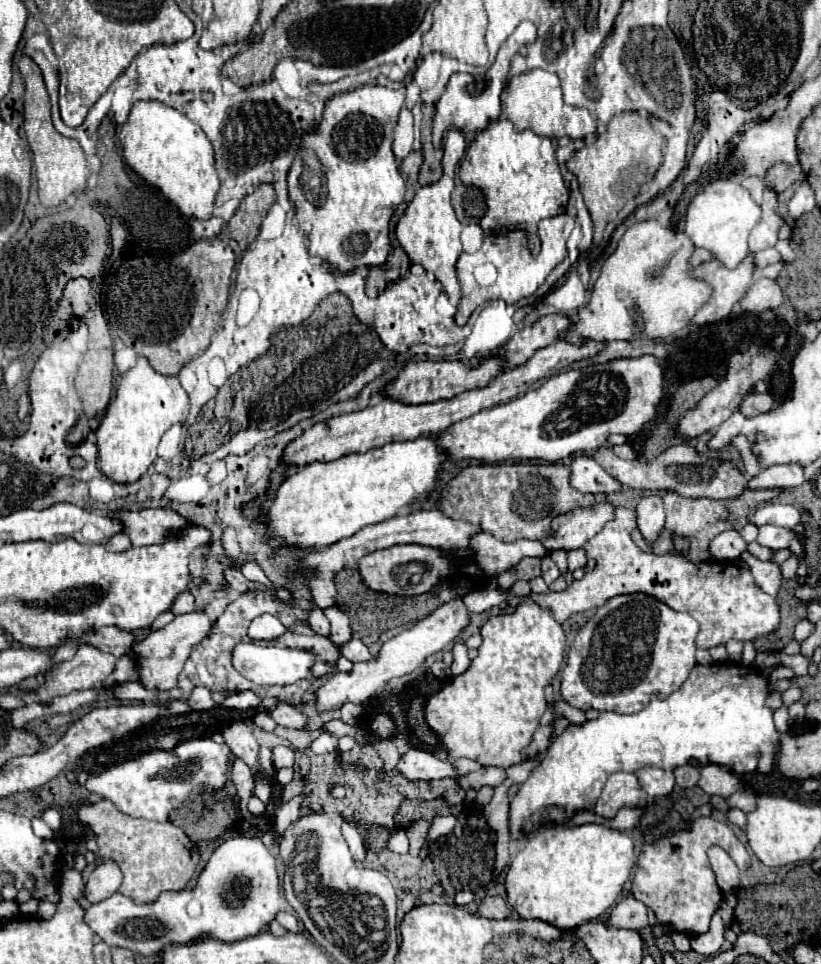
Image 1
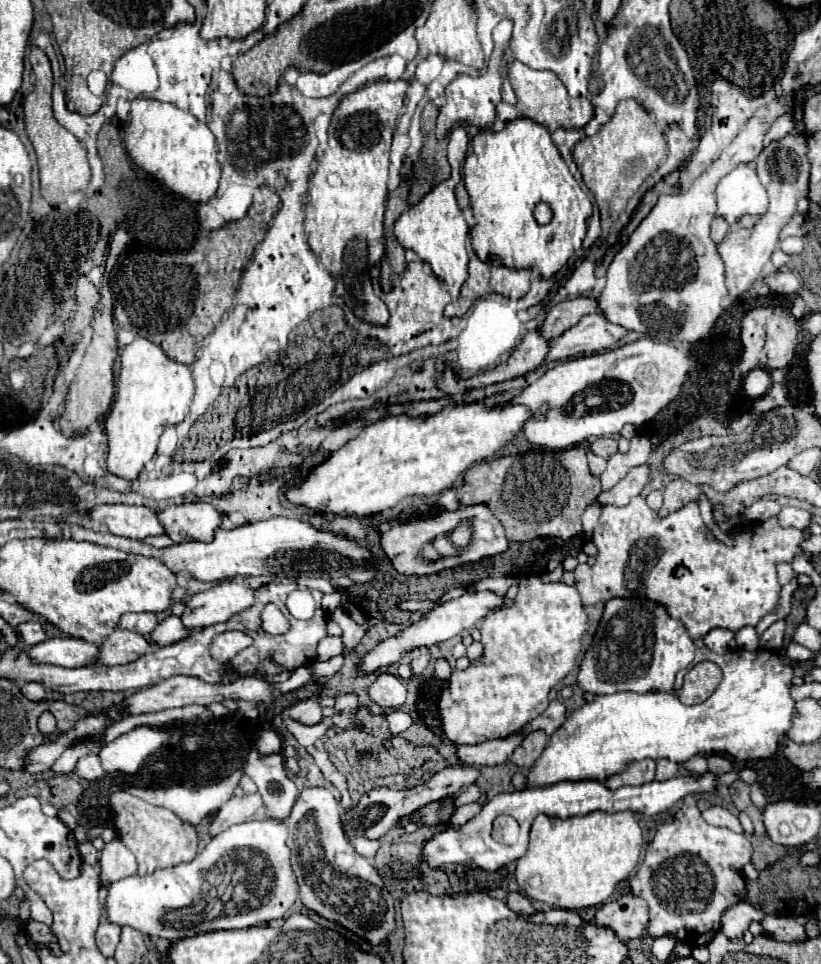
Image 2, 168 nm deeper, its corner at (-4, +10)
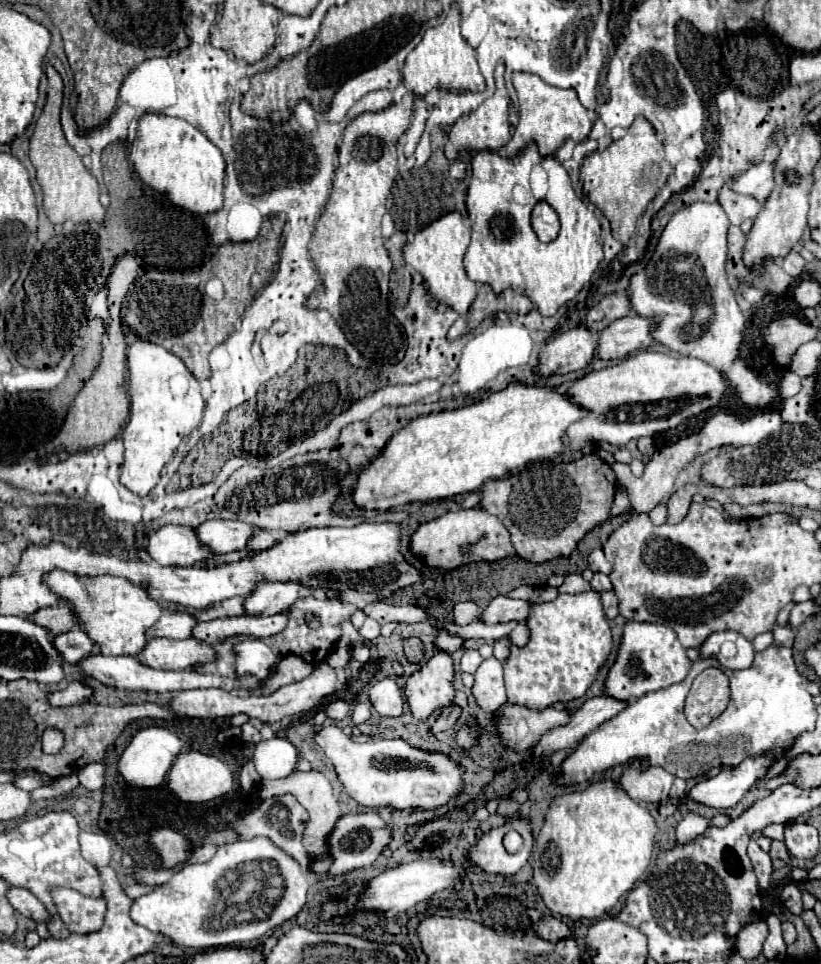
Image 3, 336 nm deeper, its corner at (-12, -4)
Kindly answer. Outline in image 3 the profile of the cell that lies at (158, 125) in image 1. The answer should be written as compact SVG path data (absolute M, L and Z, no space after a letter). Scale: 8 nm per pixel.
M145 113L139 119L129 160L143 183L159 193L165 193L175 205L201 215L223 207L225 159L221 151L191 123L161 113Z

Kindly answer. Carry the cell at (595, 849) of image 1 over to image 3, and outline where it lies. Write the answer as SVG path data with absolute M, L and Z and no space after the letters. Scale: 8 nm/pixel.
M603 781L587 787L585 791L569 793L557 797L547 815L543 829L537 835L533 851L533 883L537 885L543 903L553 911L569 919L599 919L603 913L611 911L615 903L629 893L649 867L655 837L653 815L633 801L619 785L613 781Z

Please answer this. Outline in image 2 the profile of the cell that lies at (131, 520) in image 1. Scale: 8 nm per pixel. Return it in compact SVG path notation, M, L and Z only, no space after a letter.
M203 501L171 505L161 511L161 523L165 525L167 535L177 543L213 541L223 517L225 513Z

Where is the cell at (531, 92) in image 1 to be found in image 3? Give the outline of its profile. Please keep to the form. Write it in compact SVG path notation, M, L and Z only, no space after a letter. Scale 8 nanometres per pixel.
M513 73L513 85L519 97L519 125L515 127L515 133L511 141L507 143L507 155L519 153L527 143L535 141L541 155L553 155L567 139L583 141L589 137L589 131L597 119L595 111L585 109L577 93L573 89L559 89L553 85L547 85L543 79L531 73Z

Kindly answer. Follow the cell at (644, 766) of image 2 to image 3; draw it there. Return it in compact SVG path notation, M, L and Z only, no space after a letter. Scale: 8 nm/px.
M633 763L623 771L619 785L631 799L641 803L659 803L669 797L673 779L675 777L663 767L649 767L643 771L639 763Z

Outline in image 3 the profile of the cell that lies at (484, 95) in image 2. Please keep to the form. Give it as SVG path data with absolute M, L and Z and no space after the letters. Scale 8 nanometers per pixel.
M503 59L497 63L495 69L495 95L485 99L475 111L463 115L461 119L455 121L455 125L449 129L447 133L447 143L445 143L445 157L447 159L455 159L459 155L461 149L487 149L487 151L499 151L509 139L511 139L511 125L509 125L509 95L503 83L503 71L505 71L505 63Z

